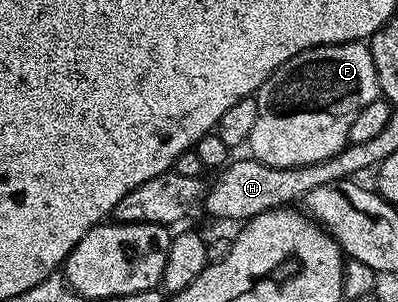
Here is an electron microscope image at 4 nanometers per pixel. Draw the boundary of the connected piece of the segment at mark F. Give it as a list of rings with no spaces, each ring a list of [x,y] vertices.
[[[363,42],[350,44],[323,44],[319,48],[306,48],[301,54],[289,58],[259,87],[254,98],[257,102],[257,123],[249,141],[250,155],[269,166],[305,166],[333,158],[349,143],[349,126],[369,102],[380,99],[377,70],[373,66],[370,47]]]

